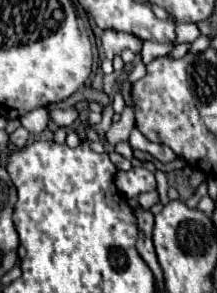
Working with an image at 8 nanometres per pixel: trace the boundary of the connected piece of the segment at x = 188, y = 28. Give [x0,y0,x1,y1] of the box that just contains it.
[174,23,200,45]

